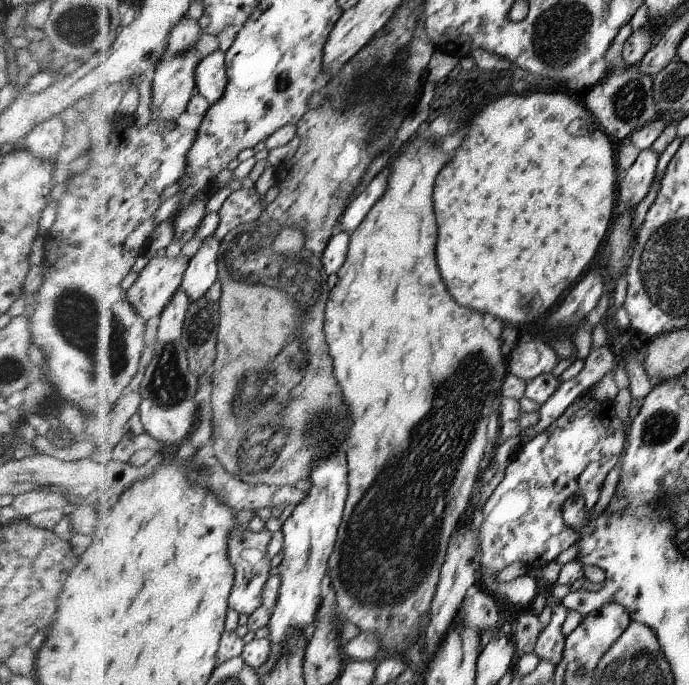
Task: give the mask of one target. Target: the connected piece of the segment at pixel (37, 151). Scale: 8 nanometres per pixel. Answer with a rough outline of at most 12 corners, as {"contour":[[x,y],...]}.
{"contour":[[60,116],[40,122],[24,149],[38,159],[57,159],[65,138]]}

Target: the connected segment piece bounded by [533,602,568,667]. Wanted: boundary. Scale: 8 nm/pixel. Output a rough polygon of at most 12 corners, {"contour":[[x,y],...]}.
{"contour":[[554,602],[552,621],[533,654],[556,667],[563,660],[568,610]]}

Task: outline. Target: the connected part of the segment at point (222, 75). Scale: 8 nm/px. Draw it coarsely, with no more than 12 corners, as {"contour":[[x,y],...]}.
{"contour":[[227,52],[198,68],[199,93],[218,104],[230,86]]}

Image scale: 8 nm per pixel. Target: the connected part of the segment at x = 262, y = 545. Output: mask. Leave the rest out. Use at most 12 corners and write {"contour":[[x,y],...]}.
{"contour":[[245,527],[230,540],[237,569],[230,605],[251,616],[272,577],[270,530]]}

